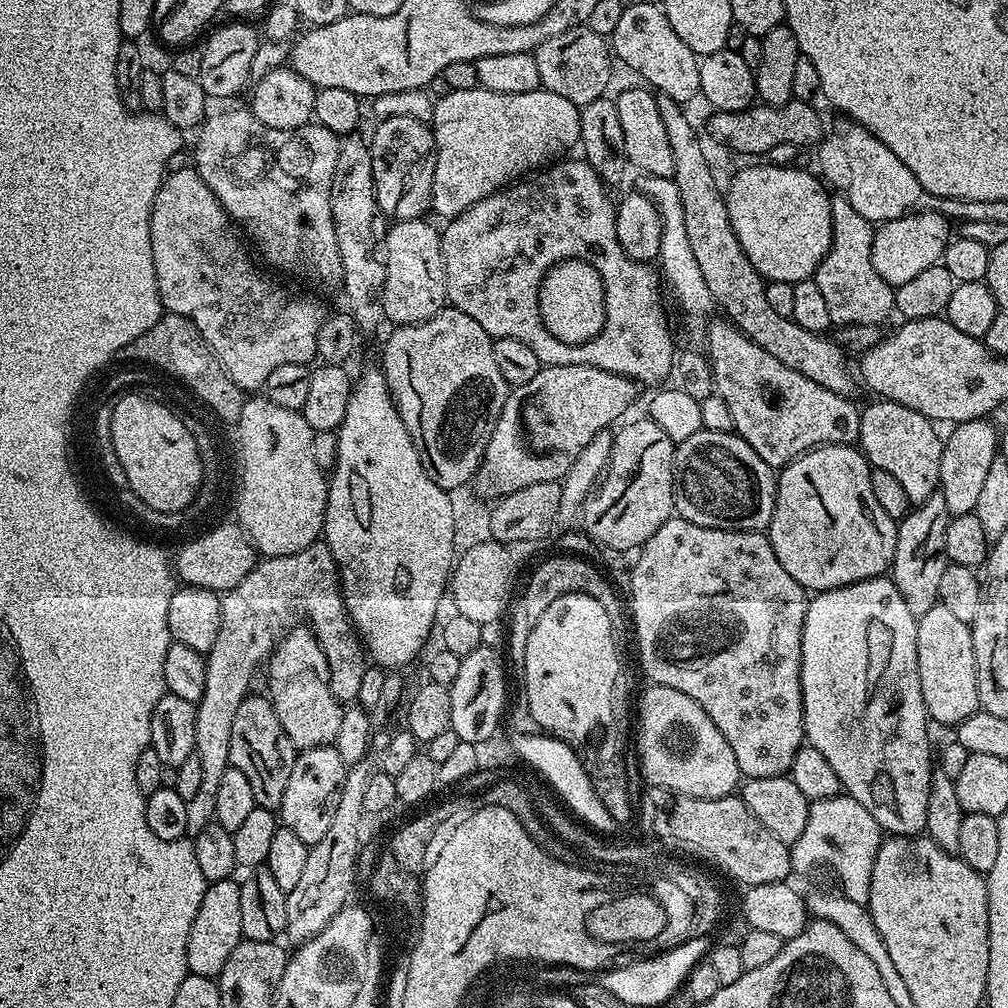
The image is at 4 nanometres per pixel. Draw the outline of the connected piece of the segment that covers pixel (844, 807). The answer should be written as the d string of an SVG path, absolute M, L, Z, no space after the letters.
M847 794L825 800L813 800L808 806L806 830L802 838L790 845L792 866L797 873L804 872L814 864L825 864L836 871L842 892L863 905L870 898L870 878L874 870L874 858L882 843L882 829L878 822L858 801Z

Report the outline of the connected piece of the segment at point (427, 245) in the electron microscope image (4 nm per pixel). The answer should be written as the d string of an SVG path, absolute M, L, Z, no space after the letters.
M424 218L395 221L387 229L383 240L382 252L386 257L385 284L380 293L380 302L383 305L383 319L390 322L389 325L417 324L429 320L445 307L448 291L440 232L426 221Z

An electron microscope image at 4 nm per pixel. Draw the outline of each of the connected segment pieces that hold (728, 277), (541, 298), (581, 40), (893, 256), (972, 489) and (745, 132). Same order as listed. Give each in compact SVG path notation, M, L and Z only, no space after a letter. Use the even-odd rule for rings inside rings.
M657 95L658 114L662 114L662 126L666 126L666 138L670 138L670 154L674 154L674 170L671 179L682 198L682 218L686 218L686 238L694 249L694 258L702 270L702 279L712 295L713 305L726 312L727 319L735 324L748 339L762 346L784 365L797 369L819 385L834 390L839 396L851 397L852 376L848 373L848 360L843 348L827 335L802 330L789 317L770 310L764 293L765 279L756 273L738 238L732 233L728 221L728 206L723 191L716 189L716 176L708 165L708 156L696 137L698 128L686 122L683 107L674 98Z
M584 260L575 261L578 271L572 276L572 289L567 292L560 284L541 283L534 293L538 302L536 307L536 324L540 324L540 332L544 332L544 340L556 340L560 348L588 348L594 340L600 340L604 332L608 332L608 308L603 297L603 282L599 272ZM577 300L577 304L571 304Z
M587 26L562 30L562 34L554 34L554 38L546 38L534 50L538 64L540 88L545 92L553 92L583 106L601 99L612 80L612 64L614 56L610 44L605 37L594 34Z
M912 210L896 220L879 225L872 238L872 266L886 283L899 286L922 274L930 266L941 263L944 248L950 239L950 220L942 213Z
M983 417L967 420L955 425L949 436L945 437L939 462L938 486L949 515L965 516L975 511L986 474L998 456L1000 434L989 422L989 419Z
M791 99L787 104L772 108L768 104L757 103L740 112L715 111L706 125L706 132L712 140L717 140L724 148L732 148L744 156L760 158L763 152L772 152L783 144L820 144L825 135L824 124L813 105L806 100Z

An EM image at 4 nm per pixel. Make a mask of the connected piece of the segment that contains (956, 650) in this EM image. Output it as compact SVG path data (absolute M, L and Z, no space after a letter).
M937 603L916 621L916 662L924 709L940 724L955 726L979 709L972 629Z

